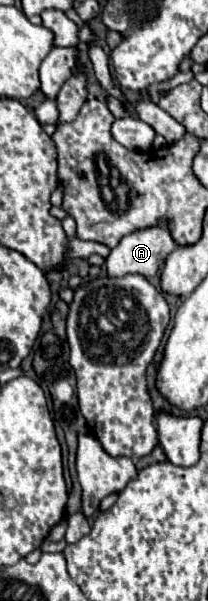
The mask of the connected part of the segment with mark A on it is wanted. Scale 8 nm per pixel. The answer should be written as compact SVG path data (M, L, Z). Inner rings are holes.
M151 226L143 230L135 230L121 238L121 242L111 250L109 258L105 260L109 276L125 276L125 274L141 274L141 276L155 276L159 266L165 262L165 256L169 256L177 248L177 242L173 240L169 228L165 226Z

